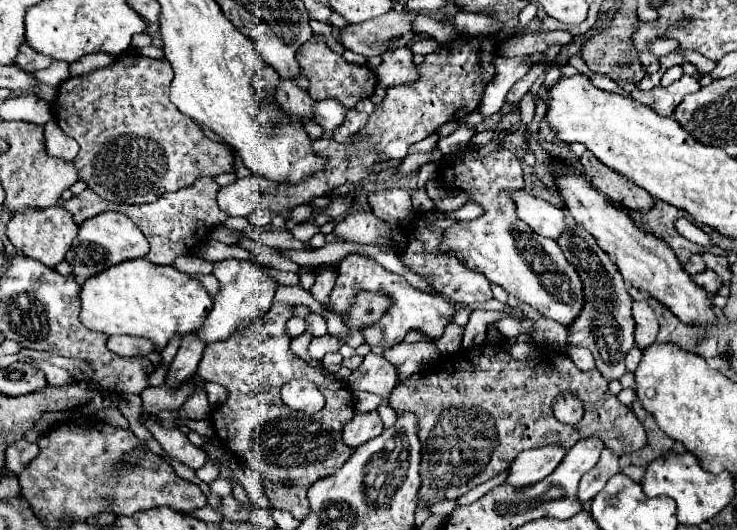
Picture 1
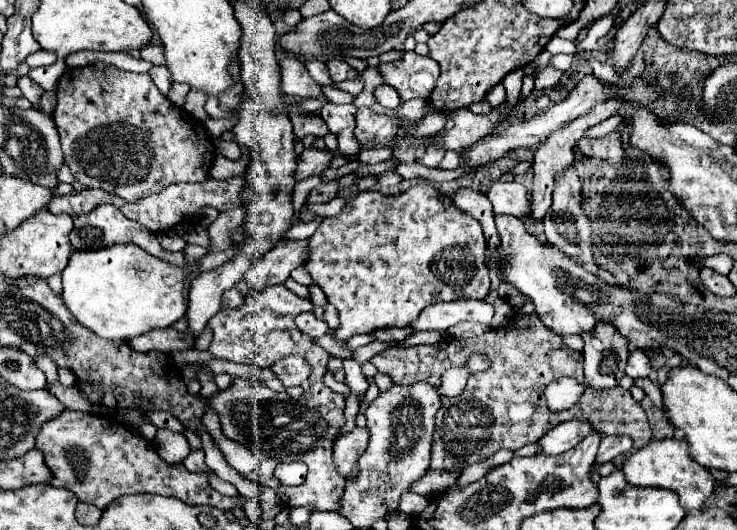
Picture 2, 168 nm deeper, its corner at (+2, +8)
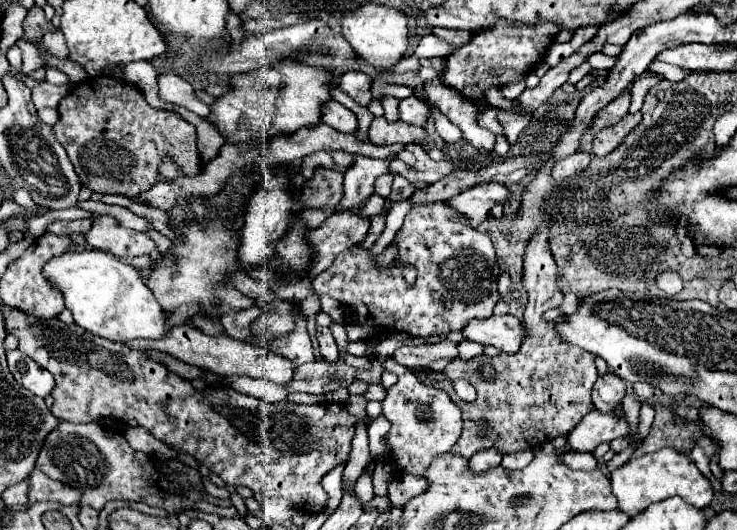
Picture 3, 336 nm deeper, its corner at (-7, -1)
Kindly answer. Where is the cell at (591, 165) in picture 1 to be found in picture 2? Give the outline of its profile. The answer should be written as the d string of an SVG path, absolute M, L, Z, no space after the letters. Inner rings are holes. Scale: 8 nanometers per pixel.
M615 130L603 138L583 138L579 140L579 150L585 156L595 156L603 158L611 164L621 164L623 154L621 154L621 132Z

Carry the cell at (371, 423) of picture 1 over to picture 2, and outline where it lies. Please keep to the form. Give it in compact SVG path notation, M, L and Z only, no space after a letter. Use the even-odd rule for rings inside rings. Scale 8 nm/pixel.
M355 428L353 432L335 440L333 460L337 460L337 470L345 480L357 478L357 460L365 452L369 440L367 428Z

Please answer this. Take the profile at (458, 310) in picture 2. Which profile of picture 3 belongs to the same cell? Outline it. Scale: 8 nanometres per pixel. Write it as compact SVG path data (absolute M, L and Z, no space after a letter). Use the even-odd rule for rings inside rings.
M492 315L488 319L470 319L460 333L476 343L500 347L504 353L514 353L520 349L524 329L522 321L512 315Z

